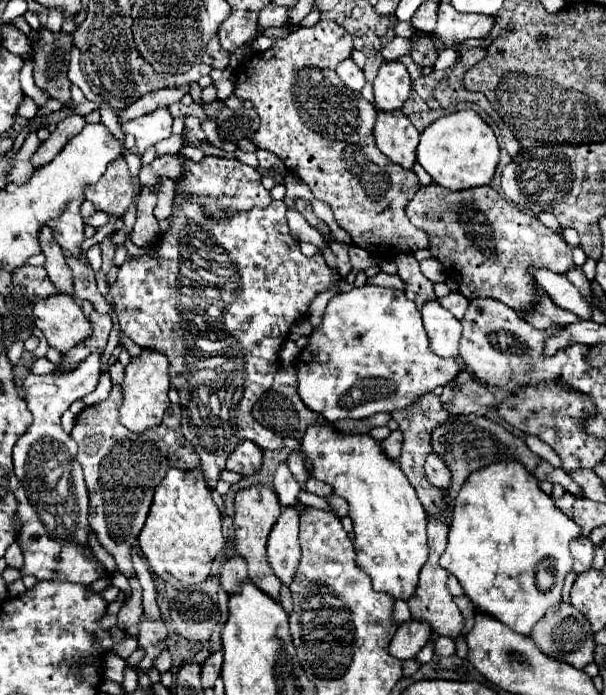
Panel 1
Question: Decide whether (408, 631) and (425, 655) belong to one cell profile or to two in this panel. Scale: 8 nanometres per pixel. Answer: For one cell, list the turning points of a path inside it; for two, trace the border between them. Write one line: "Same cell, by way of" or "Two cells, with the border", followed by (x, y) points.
Two cells, with the border (416, 657), (417, 654), (423, 649), (423, 646), (425, 646), (425, 644), (429, 641), (432, 631)

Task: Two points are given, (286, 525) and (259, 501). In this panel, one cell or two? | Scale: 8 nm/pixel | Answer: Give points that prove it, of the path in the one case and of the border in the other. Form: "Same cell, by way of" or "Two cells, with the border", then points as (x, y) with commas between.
Two cells, with the border (282, 507), (281, 515), (276, 519), (275, 525), (271, 528), (266, 545), (266, 555), (269, 564), (276, 577), (279, 577), (282, 585)

